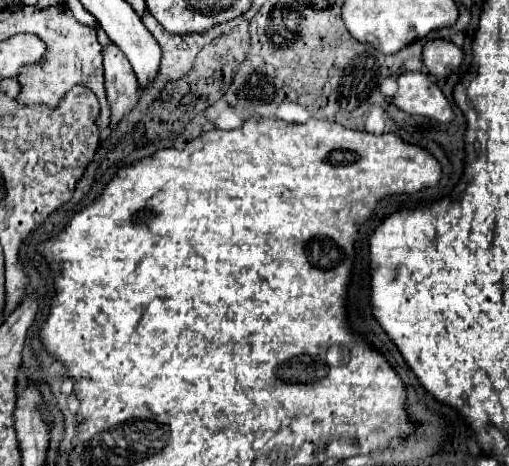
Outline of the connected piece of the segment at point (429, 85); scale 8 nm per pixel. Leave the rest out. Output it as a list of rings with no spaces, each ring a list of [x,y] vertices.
[[[402,72],[398,78],[398,92],[394,104],[408,114],[434,118],[438,122],[452,122],[454,108],[442,94],[428,72]]]

